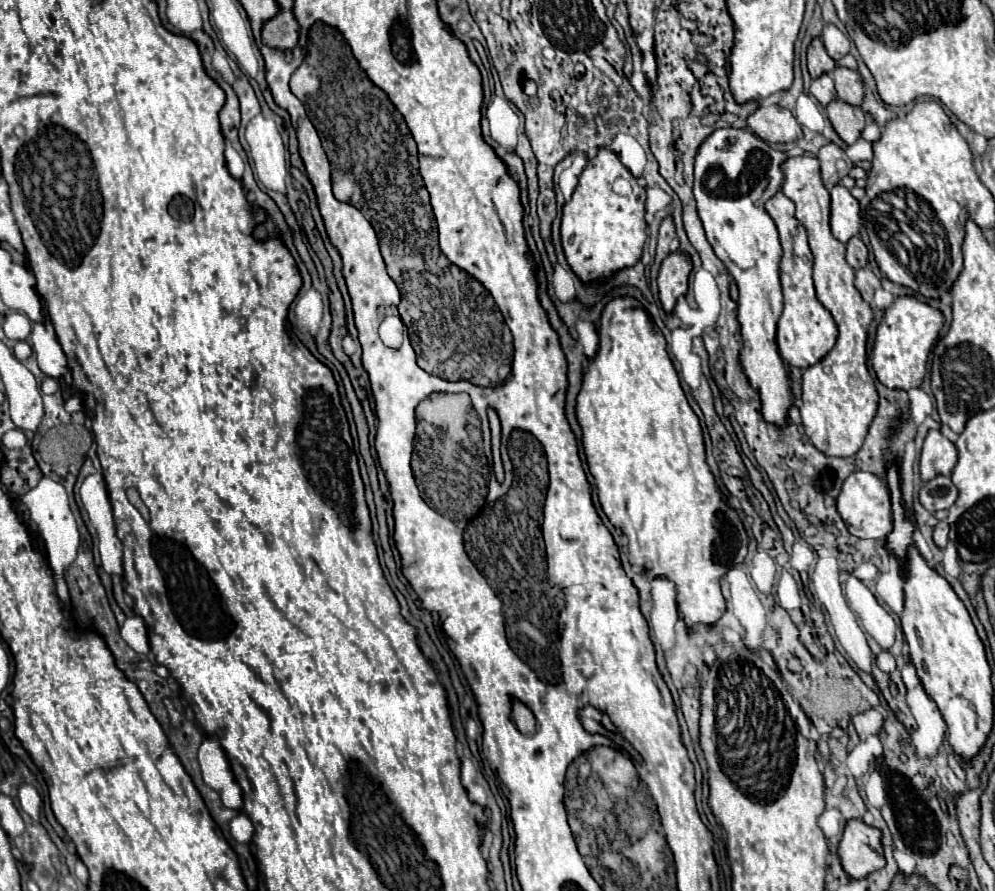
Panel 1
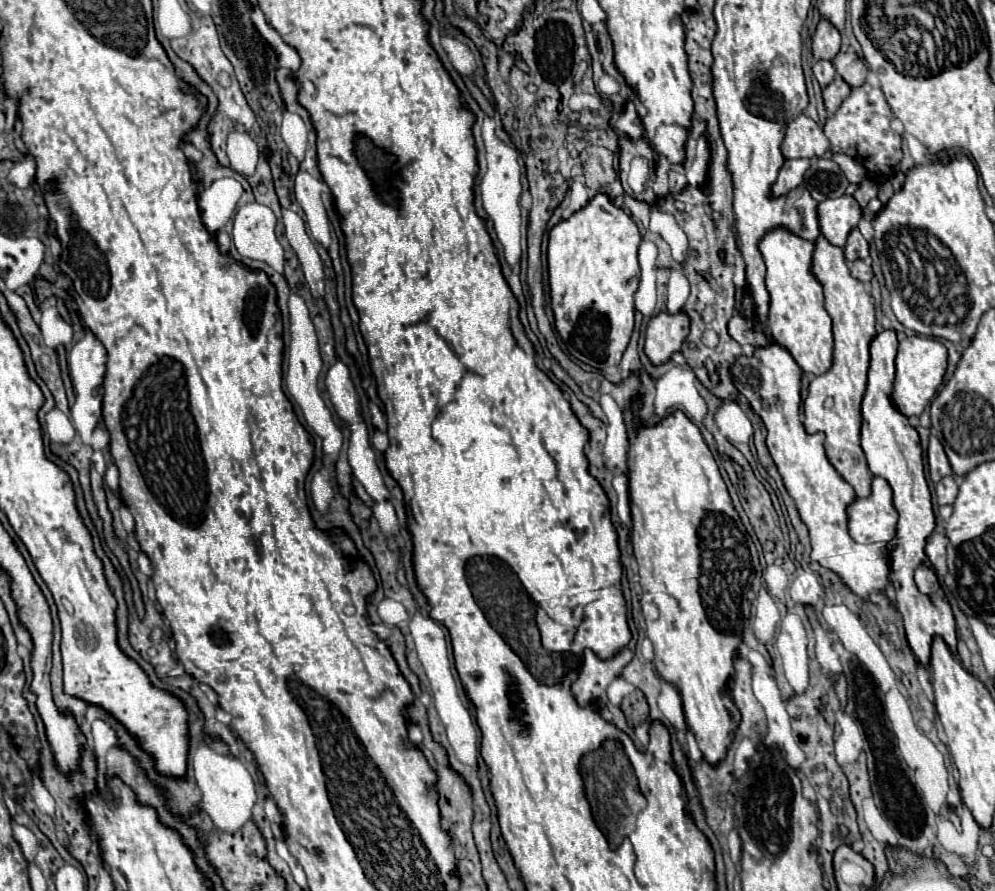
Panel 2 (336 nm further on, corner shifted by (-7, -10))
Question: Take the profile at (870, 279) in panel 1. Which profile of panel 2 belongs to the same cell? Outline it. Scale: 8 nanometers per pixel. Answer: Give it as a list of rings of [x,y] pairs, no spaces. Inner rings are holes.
[[[856,259],[856,261],[848,261],[848,267],[850,267],[850,273],[852,273],[852,277],[856,277],[858,281],[862,281],[862,283],[870,283],[870,279],[872,279],[872,267],[868,267],[862,259]]]

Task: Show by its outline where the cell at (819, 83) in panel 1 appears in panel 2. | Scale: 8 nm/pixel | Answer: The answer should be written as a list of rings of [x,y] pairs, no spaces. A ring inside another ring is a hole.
[[[826,59],[816,61],[816,63],[812,65],[812,71],[814,71],[814,75],[816,75],[820,87],[826,87],[826,85],[834,79],[834,75],[836,75],[832,61],[826,61]]]

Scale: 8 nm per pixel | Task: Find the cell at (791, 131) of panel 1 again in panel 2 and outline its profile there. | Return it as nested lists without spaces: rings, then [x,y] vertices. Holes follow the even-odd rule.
[[[800,115],[786,125],[786,135],[782,141],[782,155],[786,159],[822,157],[828,149],[828,137],[824,135],[822,127],[810,117]]]

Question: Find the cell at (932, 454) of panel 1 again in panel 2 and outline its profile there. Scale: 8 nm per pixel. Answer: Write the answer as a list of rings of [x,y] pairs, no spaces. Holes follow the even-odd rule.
[[[930,435],[930,445],[928,445],[928,469],[930,469],[930,479],[934,483],[938,483],[946,475],[952,475],[952,467],[948,463],[944,447],[934,435]]]

